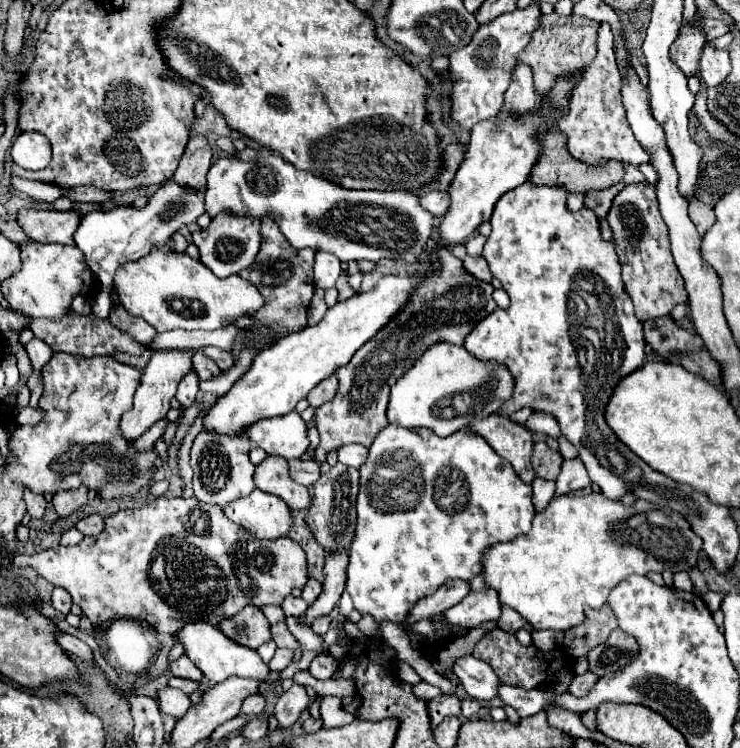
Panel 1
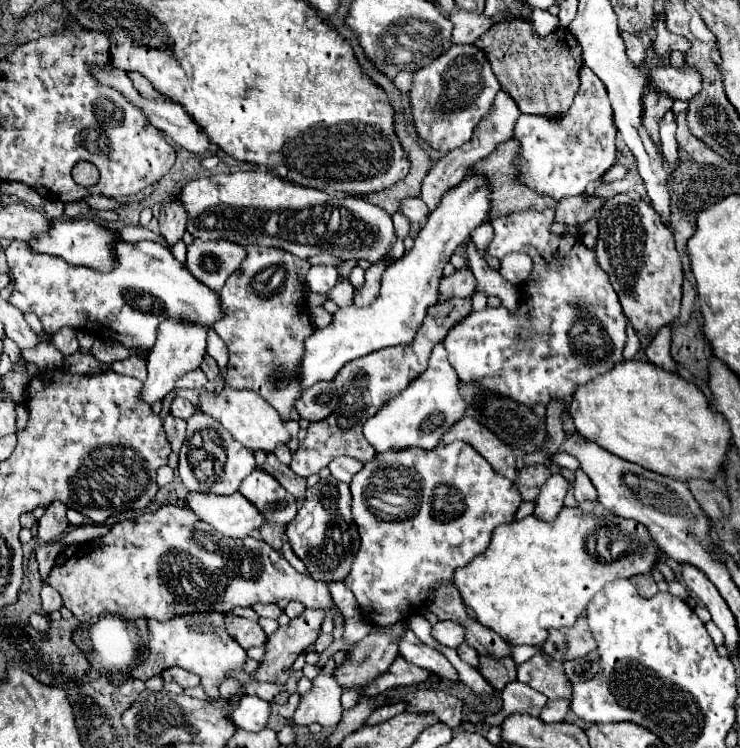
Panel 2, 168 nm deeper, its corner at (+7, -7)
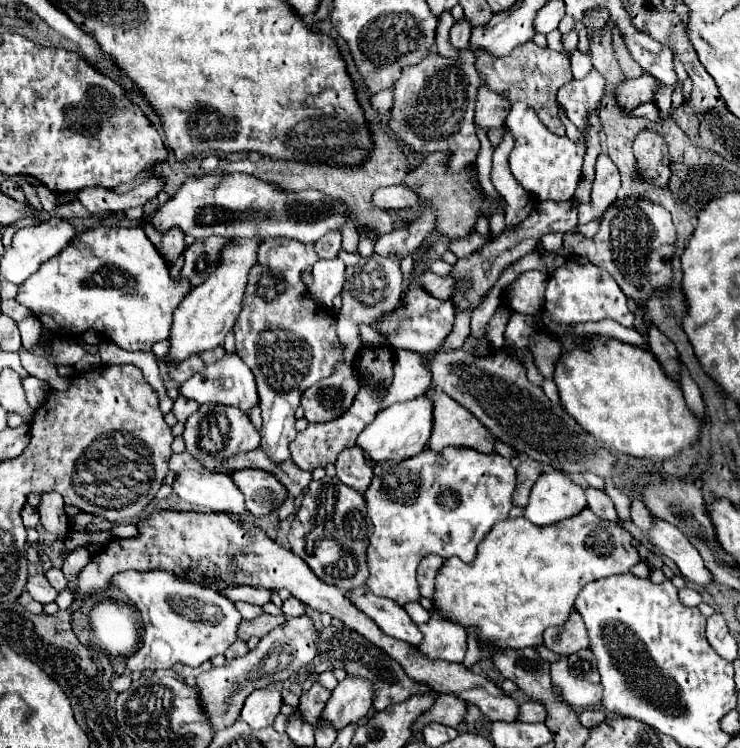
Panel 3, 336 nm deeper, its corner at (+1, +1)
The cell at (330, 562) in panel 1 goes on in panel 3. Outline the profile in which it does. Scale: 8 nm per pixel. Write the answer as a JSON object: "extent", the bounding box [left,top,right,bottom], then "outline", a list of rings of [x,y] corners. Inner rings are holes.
{"extent":[196,616,316,730],"outline":[[[298,616],[288,620],[284,626],[272,630],[264,636],[254,650],[246,656],[226,662],[222,668],[212,668],[196,678],[196,690],[200,696],[200,708],[208,716],[214,730],[224,730],[240,718],[242,704],[246,696],[258,688],[266,688],[276,682],[288,680],[288,676],[302,666],[308,666],[316,656],[316,628],[308,616]]]}

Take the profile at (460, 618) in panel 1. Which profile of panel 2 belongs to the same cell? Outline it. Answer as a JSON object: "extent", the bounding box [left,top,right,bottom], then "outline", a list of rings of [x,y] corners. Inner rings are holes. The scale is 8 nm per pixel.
{"extent":[432,620,466,648],"outline":[[[440,620],[432,626],[432,636],[450,648],[456,648],[458,644],[464,642],[464,634],[466,630],[462,628],[462,624],[458,624],[456,620]]]}

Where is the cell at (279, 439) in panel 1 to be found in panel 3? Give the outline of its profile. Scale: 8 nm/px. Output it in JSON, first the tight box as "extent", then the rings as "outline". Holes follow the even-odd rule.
{"extent":[178,352,258,412],"outline":[[[226,352],[222,356],[222,360],[218,360],[216,364],[206,364],[202,372],[196,372],[192,378],[182,382],[178,392],[180,392],[180,396],[196,400],[198,404],[206,404],[206,402],[230,404],[230,406],[242,408],[244,412],[250,412],[250,408],[258,404],[258,392],[256,392],[254,376],[252,376],[250,368],[240,360],[240,356],[236,352],[232,352],[232,354]]]}

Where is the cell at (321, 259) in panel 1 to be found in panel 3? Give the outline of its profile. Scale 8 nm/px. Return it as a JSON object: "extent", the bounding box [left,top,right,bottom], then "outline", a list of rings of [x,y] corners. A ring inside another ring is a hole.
{"extent":[310,258,344,308],"outline":[[[340,258],[332,260],[318,260],[312,268],[312,286],[310,296],[324,308],[332,308],[332,298],[340,294],[344,284],[344,262]]]}

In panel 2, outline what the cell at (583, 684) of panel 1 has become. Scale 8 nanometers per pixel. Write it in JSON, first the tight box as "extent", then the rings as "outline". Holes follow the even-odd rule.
{"extent":[540,698,570,722],"outline":[[[560,698],[560,700],[548,700],[548,704],[540,712],[540,720],[544,722],[562,722],[570,710],[570,700]]]}

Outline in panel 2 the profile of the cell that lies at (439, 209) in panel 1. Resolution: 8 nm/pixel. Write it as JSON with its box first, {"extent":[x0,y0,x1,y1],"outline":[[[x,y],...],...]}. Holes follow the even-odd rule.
{"extent":[400,198,430,224],"outline":[[[406,198],[406,200],[402,200],[400,212],[404,212],[412,222],[418,222],[418,224],[424,224],[428,214],[430,214],[430,210],[426,208],[426,204],[420,198]]]}

